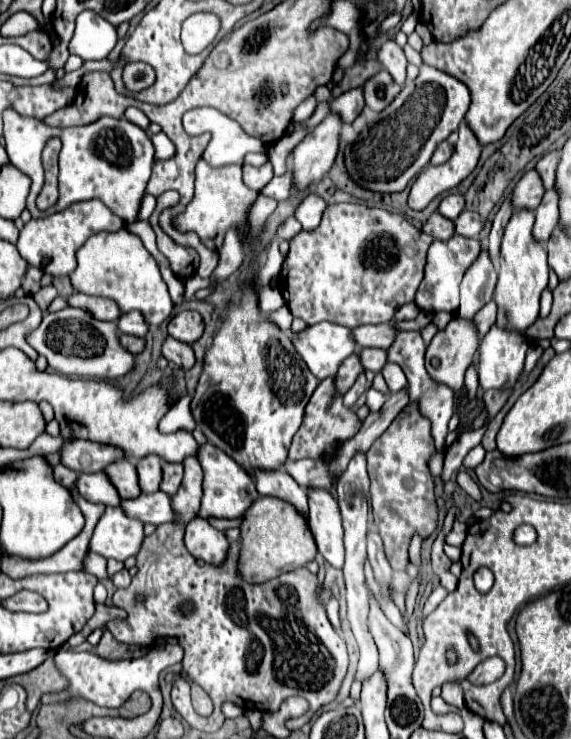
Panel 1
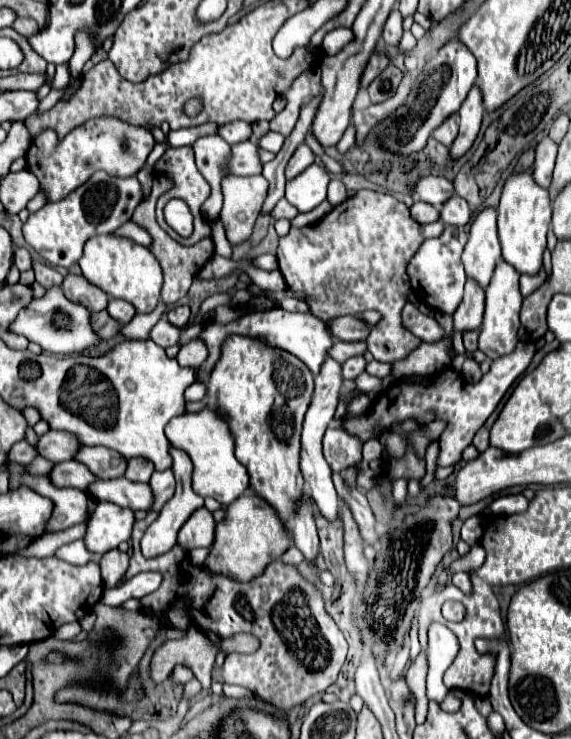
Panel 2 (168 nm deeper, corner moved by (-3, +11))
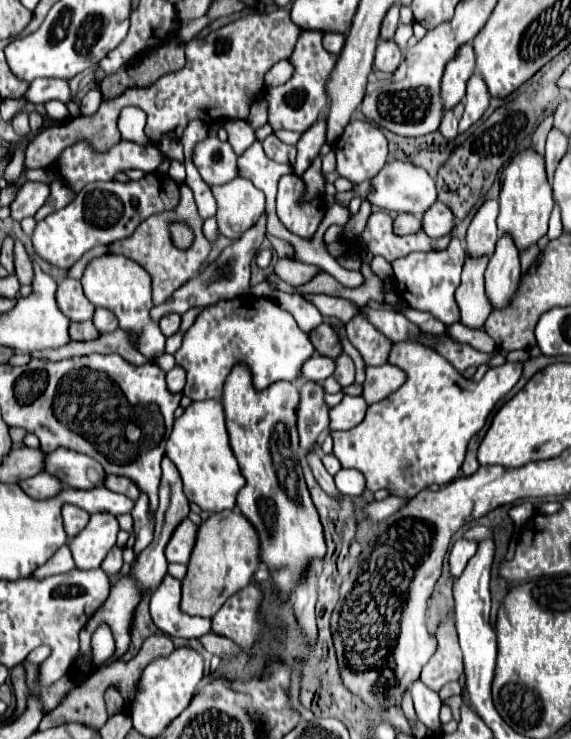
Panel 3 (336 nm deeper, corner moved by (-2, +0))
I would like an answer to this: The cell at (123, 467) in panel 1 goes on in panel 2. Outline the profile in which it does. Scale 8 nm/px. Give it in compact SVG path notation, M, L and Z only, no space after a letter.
M81 446L75 458L87 464L89 470L101 480L121 478L127 470L127 460L119 452L113 452L105 446Z

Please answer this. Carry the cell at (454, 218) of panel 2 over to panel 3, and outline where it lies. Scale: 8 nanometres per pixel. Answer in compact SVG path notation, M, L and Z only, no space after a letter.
M436 201L424 215L422 215L422 231L430 235L432 239L438 239L442 235L448 235L454 227L452 211L444 207L444 203Z

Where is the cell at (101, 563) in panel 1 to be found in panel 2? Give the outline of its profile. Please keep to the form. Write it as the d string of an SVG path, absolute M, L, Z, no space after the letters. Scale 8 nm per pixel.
M75 540L73 544L65 544L65 548L61 548L61 552L57 552L57 558L65 560L69 564L89 564L89 562L99 564L101 554L89 552L83 540Z

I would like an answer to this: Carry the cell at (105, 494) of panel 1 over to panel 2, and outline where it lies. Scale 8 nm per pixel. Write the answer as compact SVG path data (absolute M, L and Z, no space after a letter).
M79 460L55 464L49 478L57 486L73 486L73 488L79 488L79 490L87 490L97 480L97 476L93 476L89 472L89 468L85 468L85 464L81 464Z

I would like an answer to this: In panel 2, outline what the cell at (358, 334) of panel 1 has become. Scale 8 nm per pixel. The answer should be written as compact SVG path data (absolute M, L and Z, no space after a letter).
M341 316L337 320L333 320L331 324L331 332L335 338L345 340L345 342L357 342L357 340L365 340L369 336L369 326L357 318L357 316Z

